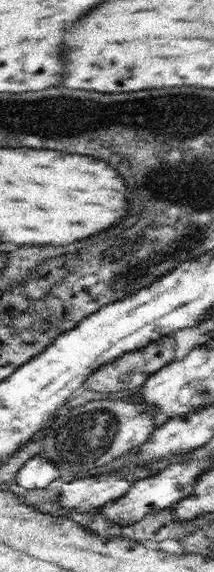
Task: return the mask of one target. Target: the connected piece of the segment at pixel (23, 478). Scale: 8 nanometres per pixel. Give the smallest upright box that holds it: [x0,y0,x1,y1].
[17,451,64,489]

